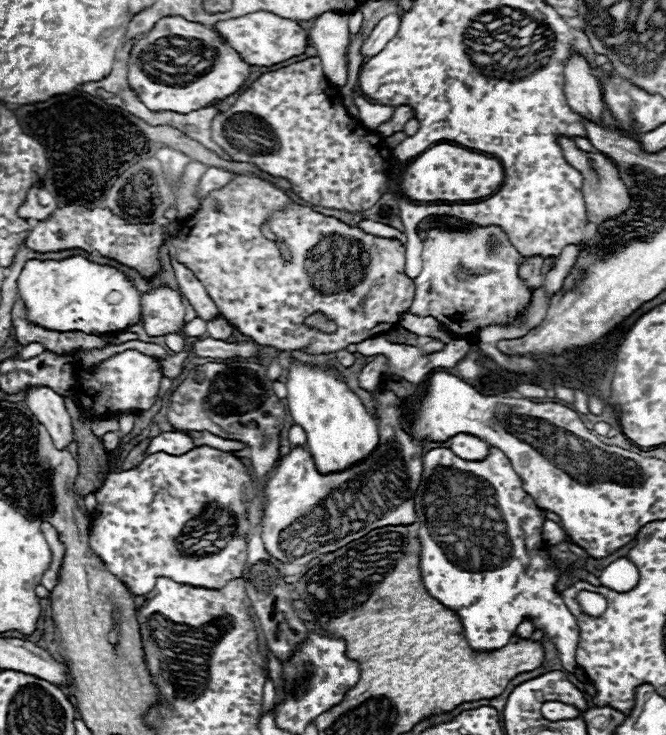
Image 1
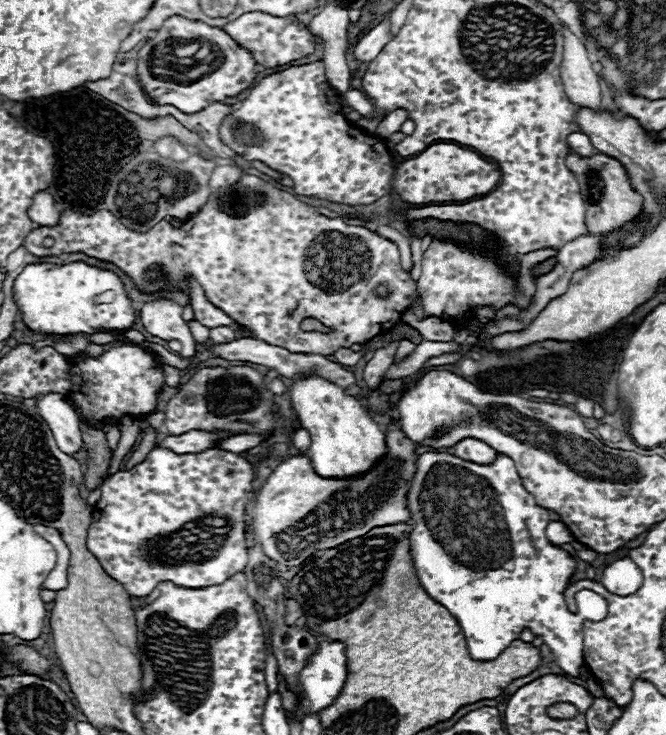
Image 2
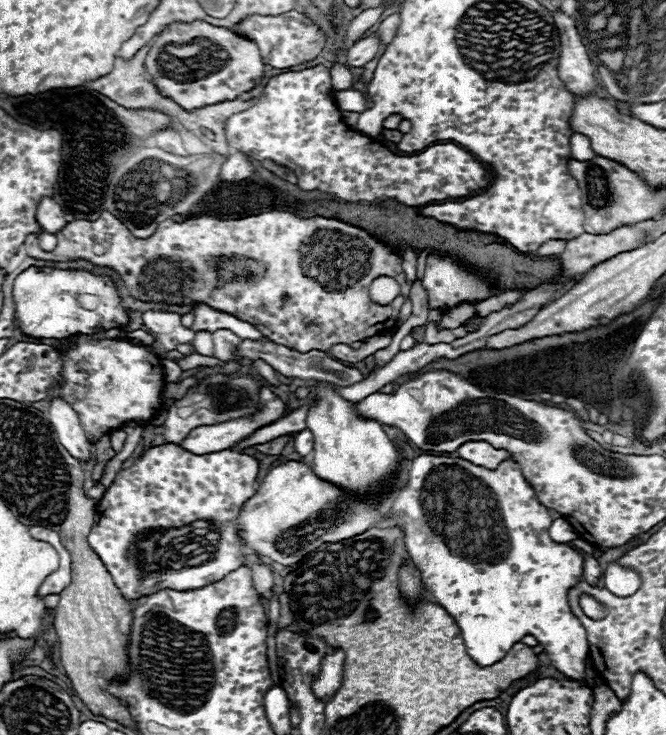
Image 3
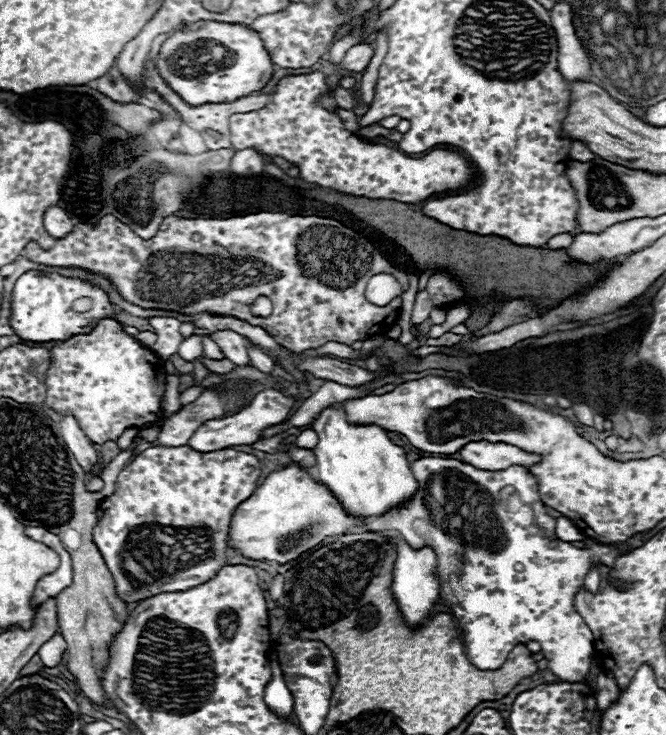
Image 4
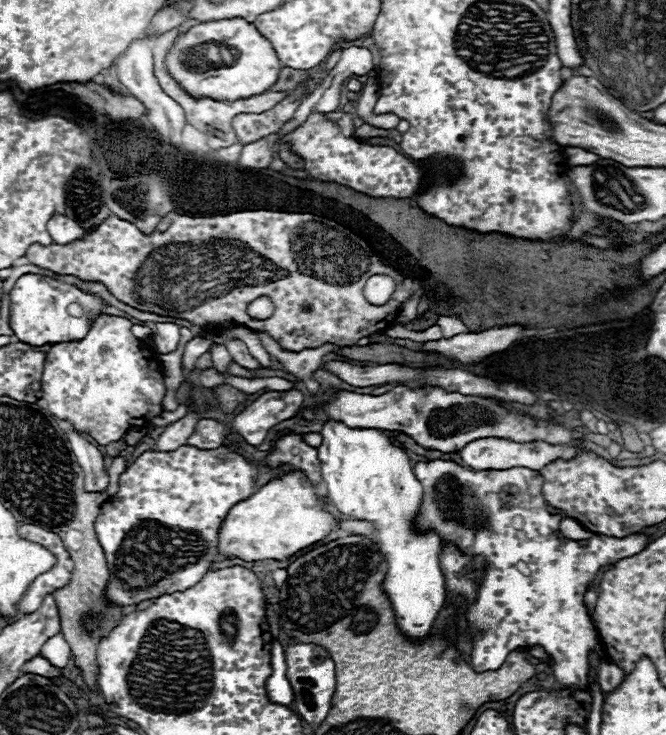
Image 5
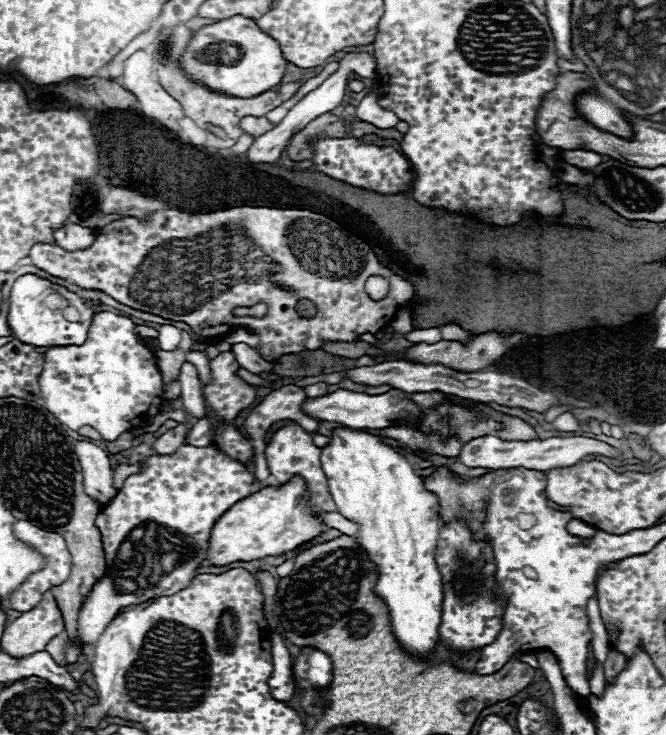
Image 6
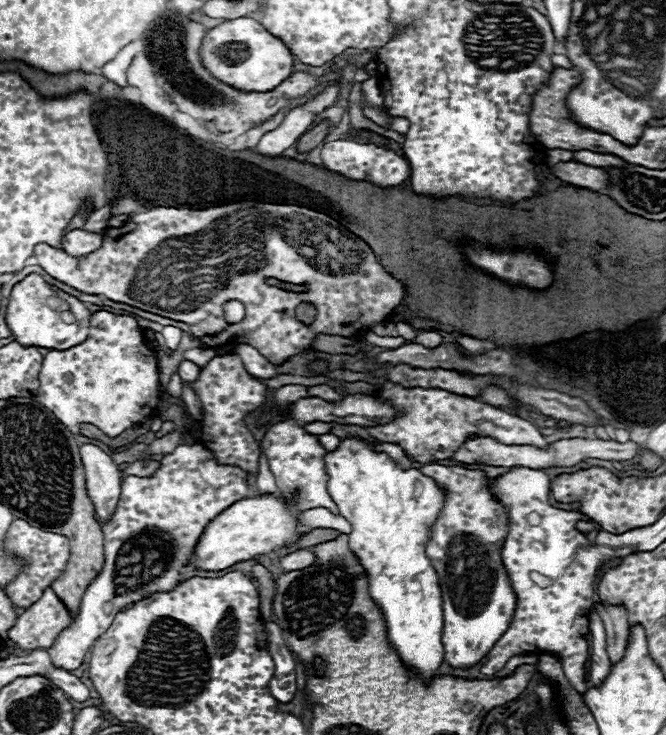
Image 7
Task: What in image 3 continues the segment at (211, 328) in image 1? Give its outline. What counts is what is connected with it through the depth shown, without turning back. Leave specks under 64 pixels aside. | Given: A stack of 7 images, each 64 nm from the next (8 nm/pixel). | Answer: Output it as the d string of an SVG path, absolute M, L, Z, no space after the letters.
M224 328L216 330L212 332L212 340L214 340L214 356L218 360L236 360L232 356L232 348L240 344L240 338L234 332L224 330Z

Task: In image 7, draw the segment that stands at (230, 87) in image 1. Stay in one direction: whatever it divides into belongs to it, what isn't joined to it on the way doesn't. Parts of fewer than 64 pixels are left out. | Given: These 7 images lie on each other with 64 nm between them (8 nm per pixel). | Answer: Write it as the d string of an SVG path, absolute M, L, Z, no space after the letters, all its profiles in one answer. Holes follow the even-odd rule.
M234 18L234 20L224 20L220 26L212 28L206 36L204 42L200 46L200 56L202 56L202 64L210 70L210 74L236 88L242 92L268 92L274 90L278 84L282 84L282 80L286 80L290 76L290 68L292 68L292 54L290 50L284 46L282 40L278 40L276 36L272 36L260 22L256 22L254 18ZM232 42L242 42L246 44L246 60L240 64L228 64L218 56L218 48L222 48L224 44L232 44Z

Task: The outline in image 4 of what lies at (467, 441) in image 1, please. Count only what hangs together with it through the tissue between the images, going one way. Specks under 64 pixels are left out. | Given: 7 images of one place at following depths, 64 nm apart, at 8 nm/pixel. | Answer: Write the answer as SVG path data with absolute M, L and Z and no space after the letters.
M488 440L470 442L460 448L460 456L464 462L482 468L482 470L502 470L512 464L530 466L538 462L536 454L522 452L510 444L492 444Z

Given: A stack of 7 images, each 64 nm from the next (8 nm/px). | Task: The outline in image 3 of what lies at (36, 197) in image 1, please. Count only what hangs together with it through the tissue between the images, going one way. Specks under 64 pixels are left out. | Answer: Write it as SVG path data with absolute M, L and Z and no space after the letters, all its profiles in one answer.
M44 196L36 208L36 222L50 234L58 232L66 224L66 214L64 210L48 196Z

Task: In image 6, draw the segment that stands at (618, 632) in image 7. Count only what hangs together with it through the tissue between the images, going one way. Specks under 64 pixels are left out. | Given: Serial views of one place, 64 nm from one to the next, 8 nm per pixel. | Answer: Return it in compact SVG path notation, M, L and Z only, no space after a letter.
M610 648L610 652L608 652L608 660L604 662L604 678L606 678L606 684L612 684L614 680L616 680L616 676L622 672L622 668L624 668L624 664L626 664L626 660L624 660L624 656L620 654L620 652L616 652L614 648Z

